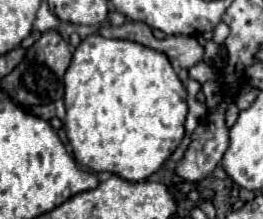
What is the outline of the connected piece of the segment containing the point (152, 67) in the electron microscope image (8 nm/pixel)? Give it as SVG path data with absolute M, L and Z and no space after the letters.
M90 34L74 50L64 84L64 128L74 148L74 158L78 164L88 166L90 170L108 170L132 182L146 180L150 174L160 170L160 166L170 158L184 138L184 120L188 114L186 88L170 66L170 60L158 50L150 50L130 40Z

